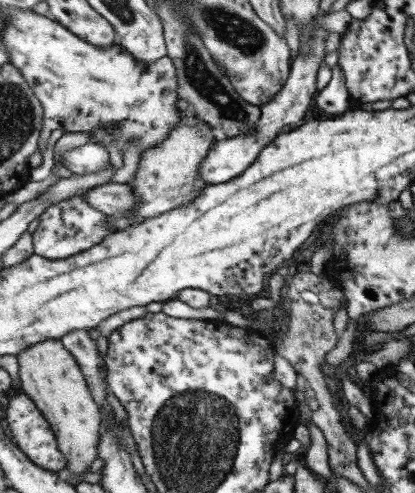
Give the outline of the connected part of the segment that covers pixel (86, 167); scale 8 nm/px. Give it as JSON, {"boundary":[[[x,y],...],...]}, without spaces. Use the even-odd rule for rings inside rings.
{"boundary":[[[90,141],[84,146],[72,148],[61,162],[73,174],[94,174],[109,168],[110,152],[106,146]]]}

